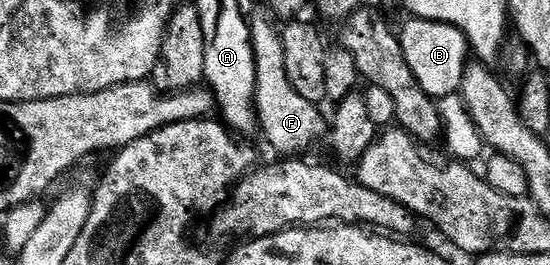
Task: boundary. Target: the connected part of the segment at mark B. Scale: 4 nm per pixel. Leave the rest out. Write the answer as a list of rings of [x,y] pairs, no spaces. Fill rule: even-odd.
[[[412,17],[411,22],[401,26],[399,43],[403,45],[405,60],[417,76],[417,84],[429,97],[440,100],[450,94],[459,94],[463,88],[463,77],[469,65],[469,43],[467,37],[455,26]]]

